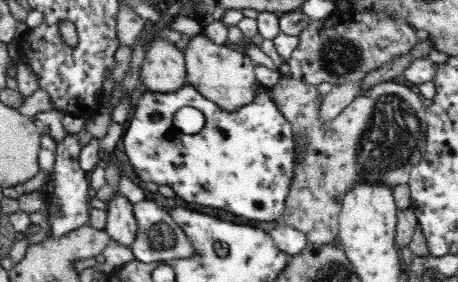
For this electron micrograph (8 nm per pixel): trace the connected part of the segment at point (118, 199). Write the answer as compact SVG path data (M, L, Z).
M117 190L105 204L106 223L103 228L110 234L111 239L131 247L137 232L134 203Z

